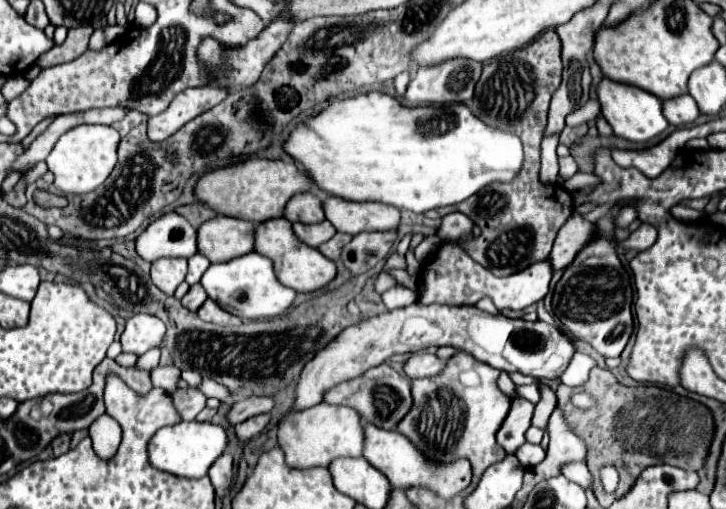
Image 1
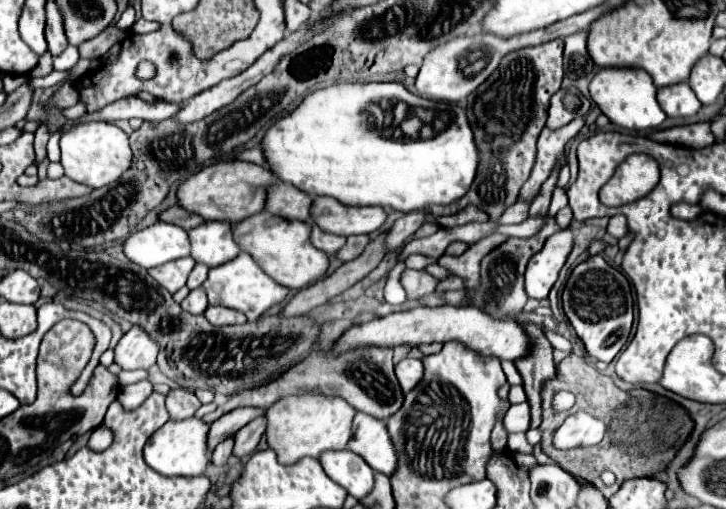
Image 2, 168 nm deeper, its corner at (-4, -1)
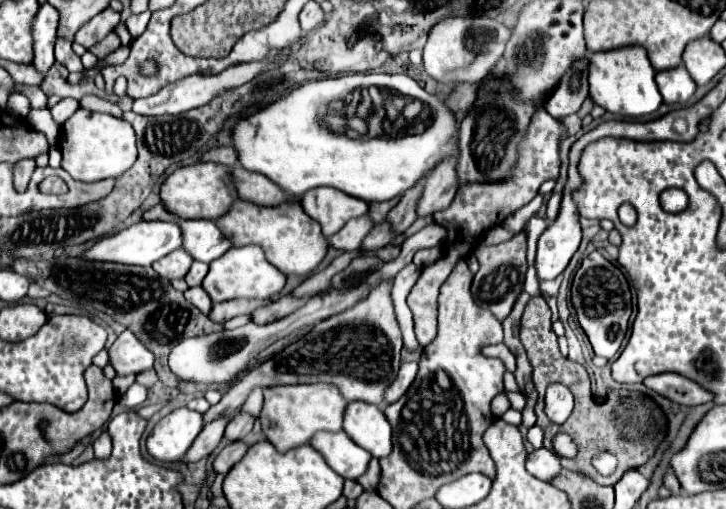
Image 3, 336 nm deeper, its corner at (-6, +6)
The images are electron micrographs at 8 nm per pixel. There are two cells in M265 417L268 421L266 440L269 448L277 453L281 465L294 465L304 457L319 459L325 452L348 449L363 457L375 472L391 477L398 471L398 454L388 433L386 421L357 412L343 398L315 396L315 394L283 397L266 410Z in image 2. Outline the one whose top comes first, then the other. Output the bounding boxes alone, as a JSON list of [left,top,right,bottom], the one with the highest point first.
[[266,397,356,465],[348,412,398,477]]

